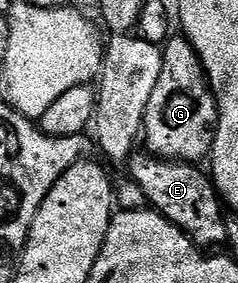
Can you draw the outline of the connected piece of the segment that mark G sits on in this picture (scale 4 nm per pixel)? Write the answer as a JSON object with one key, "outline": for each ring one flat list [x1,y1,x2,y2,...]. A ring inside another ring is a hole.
{"outline":[[183,35,170,36,162,50,162,70,159,83,151,94,150,103,144,119,143,141,146,141,148,152,158,159,174,161,200,162,200,157,208,158,213,152,213,139,217,123,217,98,209,87,209,78,205,76,205,68,195,51,193,44]]}

